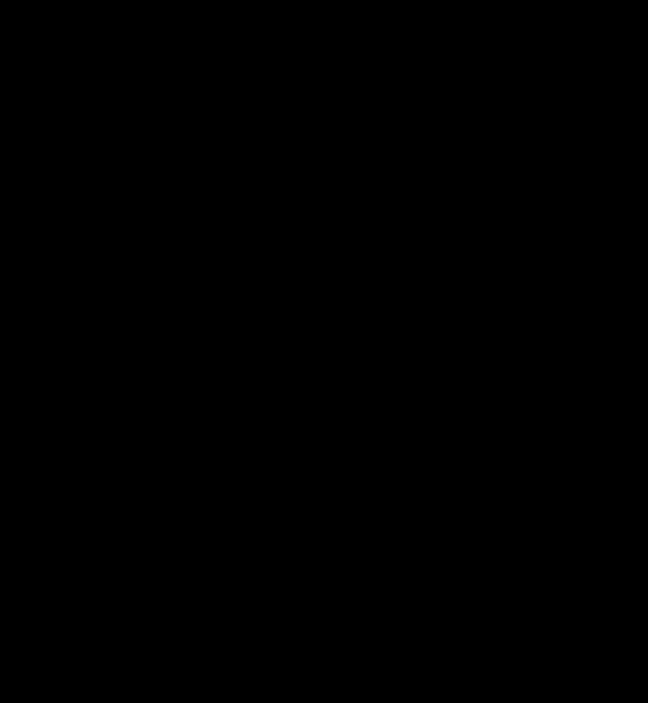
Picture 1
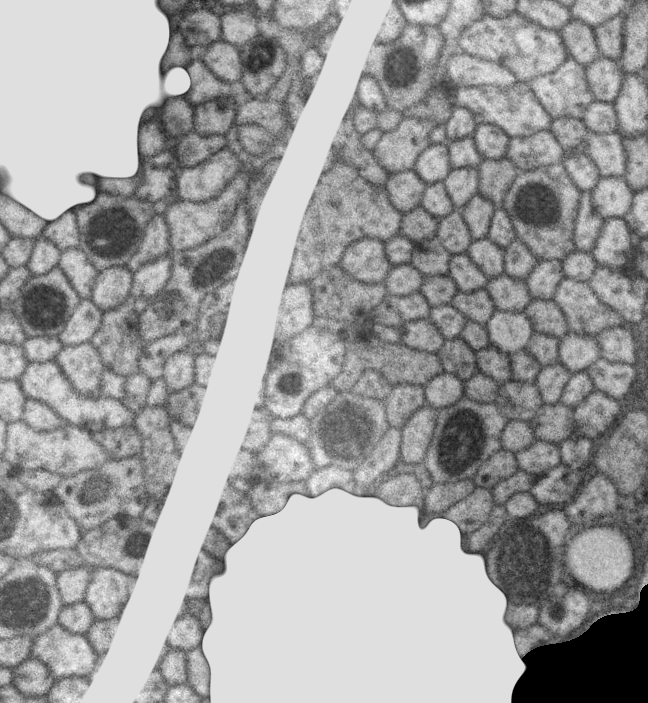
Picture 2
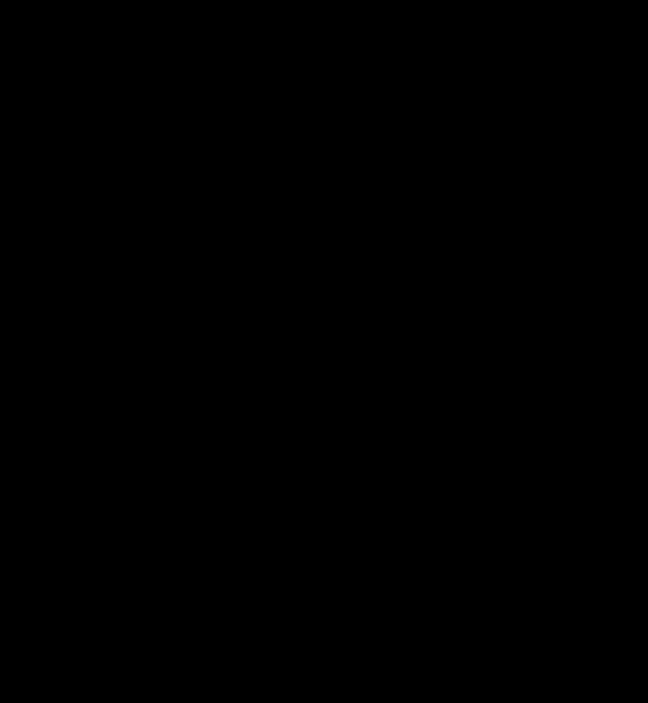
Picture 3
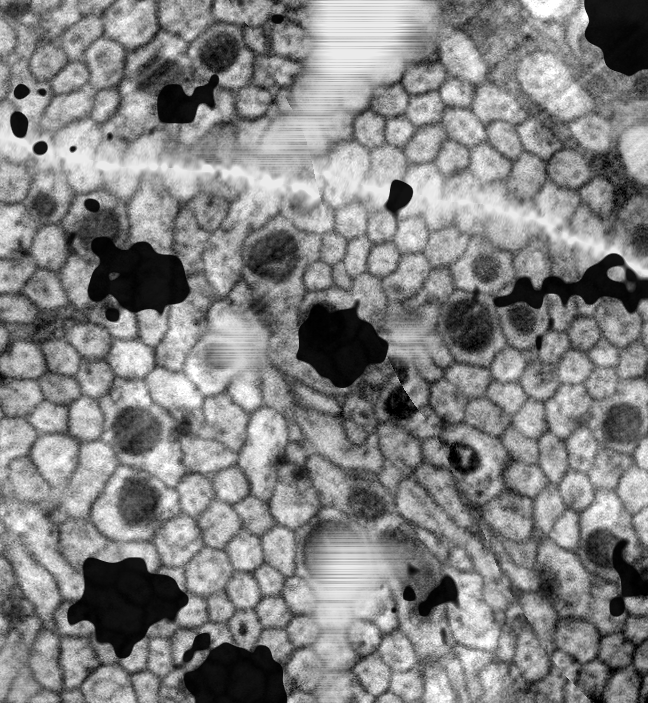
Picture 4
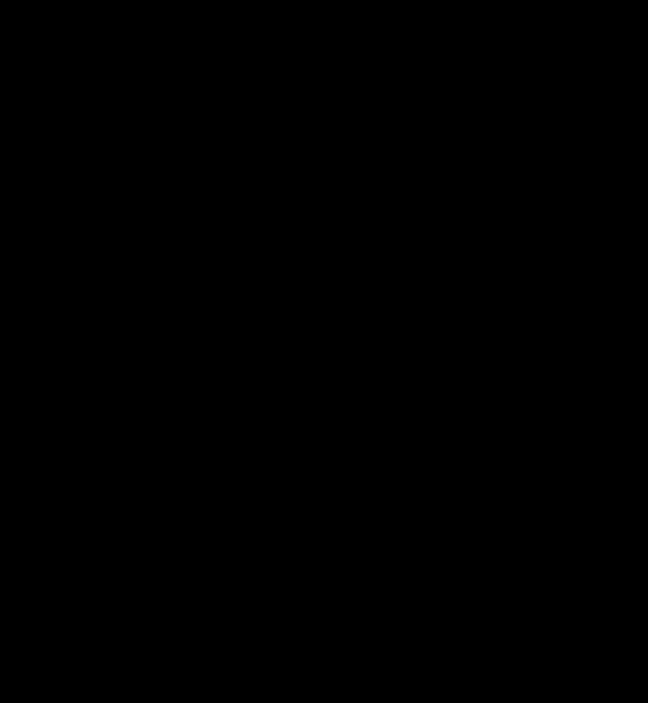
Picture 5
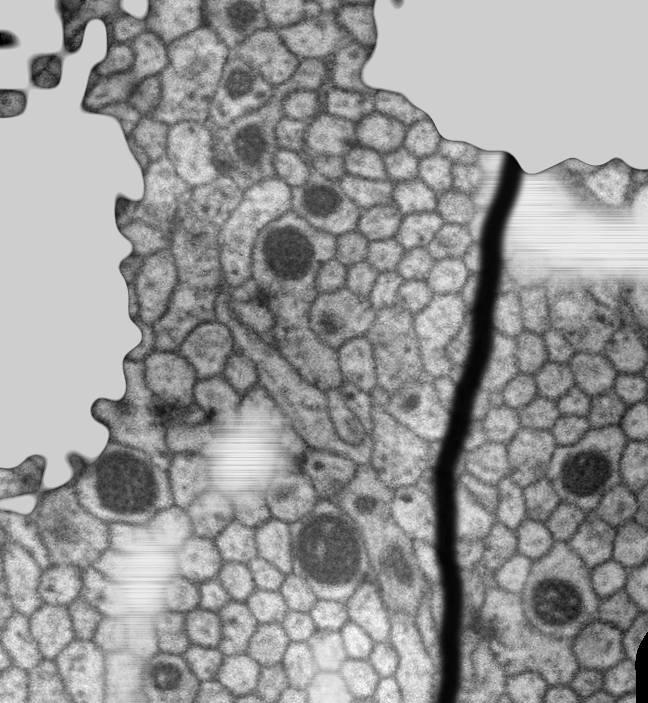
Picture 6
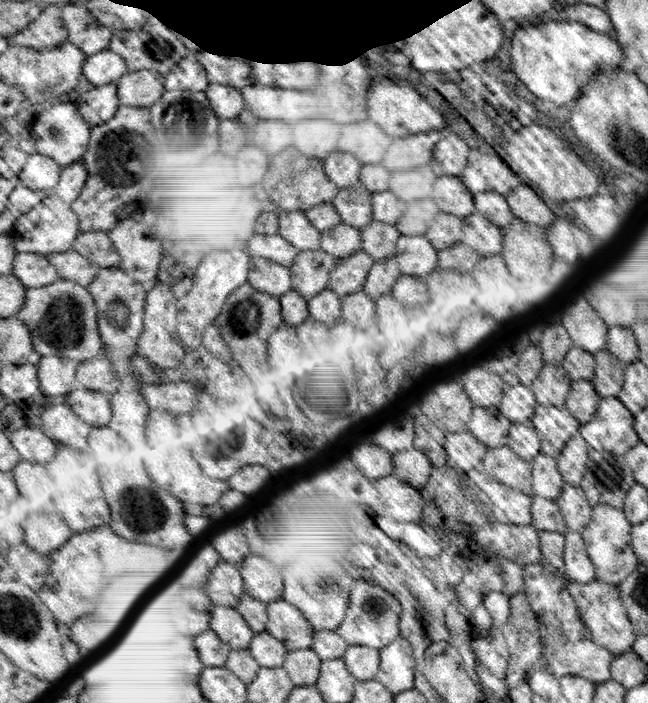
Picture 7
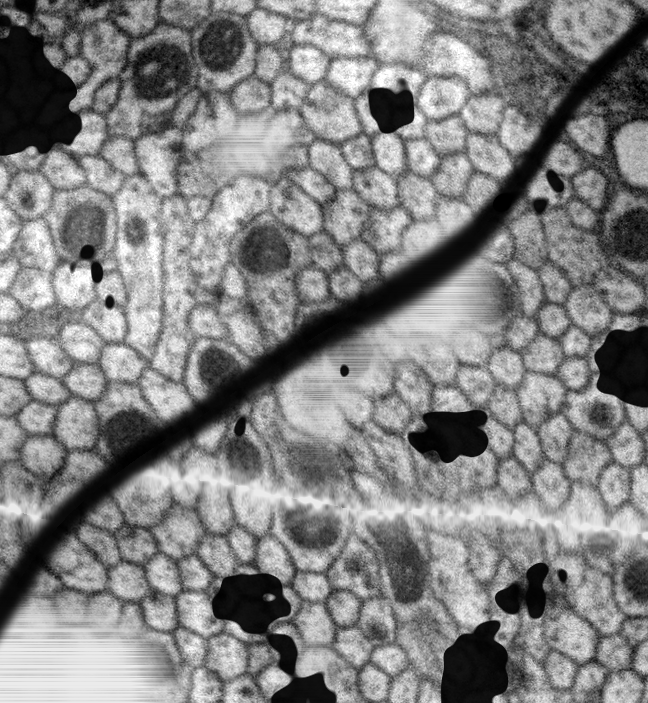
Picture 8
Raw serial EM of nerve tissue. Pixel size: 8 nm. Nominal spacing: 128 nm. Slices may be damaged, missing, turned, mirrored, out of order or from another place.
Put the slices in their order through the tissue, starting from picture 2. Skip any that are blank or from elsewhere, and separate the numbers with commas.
2, 7, 8, 4, 6

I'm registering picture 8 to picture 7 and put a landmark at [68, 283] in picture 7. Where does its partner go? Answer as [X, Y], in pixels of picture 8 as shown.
[94, 190]

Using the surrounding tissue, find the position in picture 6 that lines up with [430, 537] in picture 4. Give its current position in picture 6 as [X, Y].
[428, 544]

